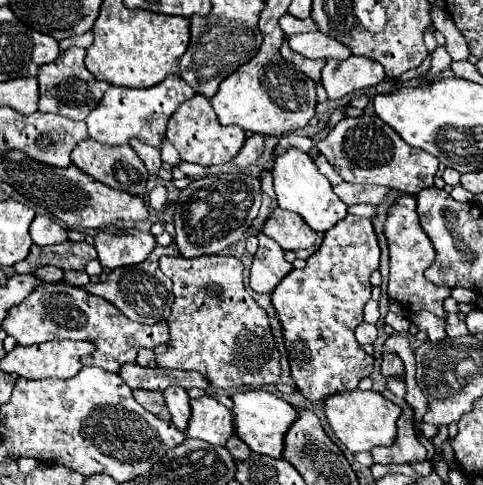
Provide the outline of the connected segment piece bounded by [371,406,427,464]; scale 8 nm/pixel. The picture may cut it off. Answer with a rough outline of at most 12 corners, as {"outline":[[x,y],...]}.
{"outline":[[411,406],[397,420],[395,442],[377,446],[377,464],[413,464],[427,458],[427,450],[413,430]]}

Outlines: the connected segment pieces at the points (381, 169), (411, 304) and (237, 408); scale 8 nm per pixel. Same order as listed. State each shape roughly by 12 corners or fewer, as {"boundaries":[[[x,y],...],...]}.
{"boundaries":[[[369,114],[317,142],[345,182],[433,186],[435,156]],[[415,198],[387,210],[389,298],[445,318],[447,292],[423,272],[435,250]],[[265,390],[231,396],[235,434],[281,458],[297,410]]]}

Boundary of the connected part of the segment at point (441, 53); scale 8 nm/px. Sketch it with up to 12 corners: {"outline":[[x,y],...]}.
{"outline":[[443,46],[431,54],[431,74],[449,70],[451,56]]}

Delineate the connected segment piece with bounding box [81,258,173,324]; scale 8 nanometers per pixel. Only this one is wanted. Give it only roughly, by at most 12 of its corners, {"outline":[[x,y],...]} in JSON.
{"outline":[[149,258],[81,288],[129,320],[157,324],[173,300],[171,280]]}

